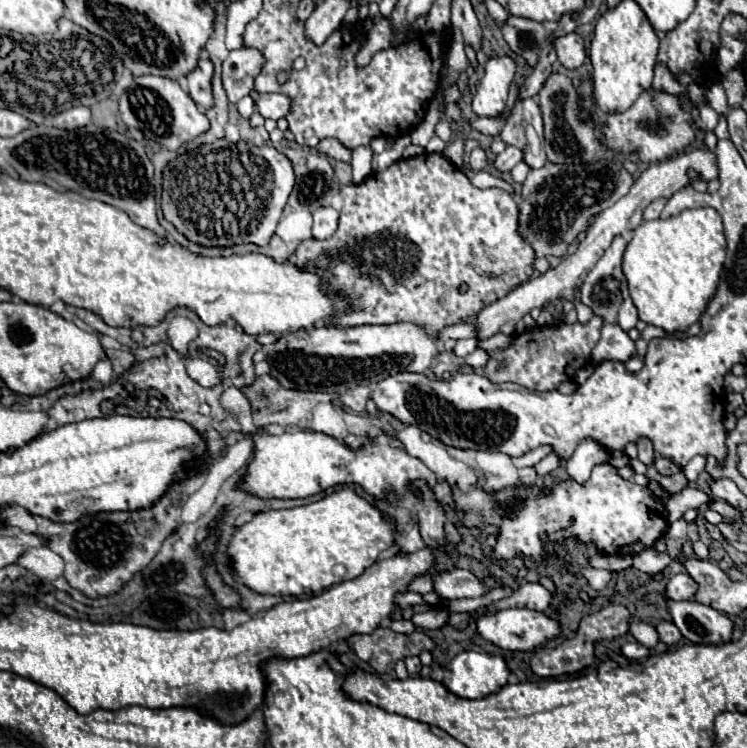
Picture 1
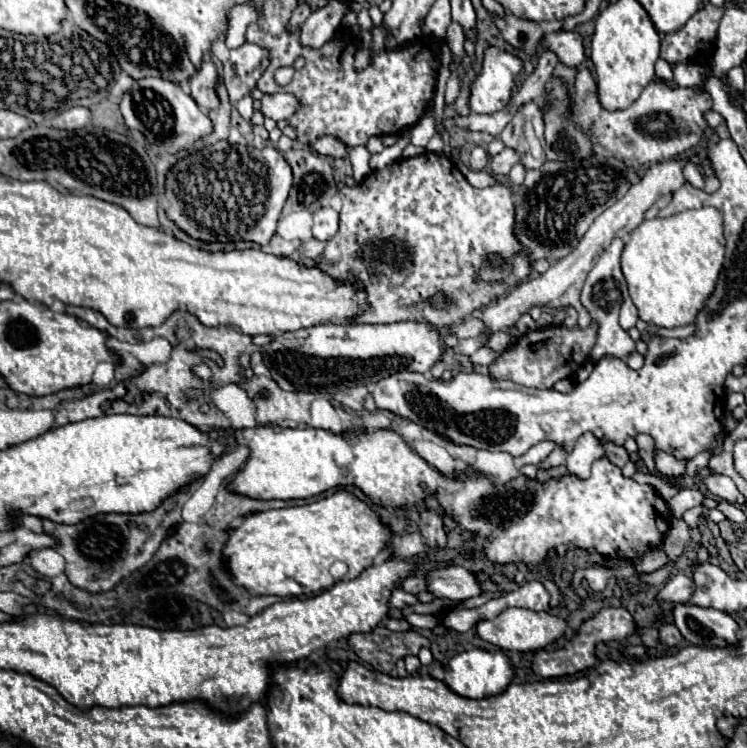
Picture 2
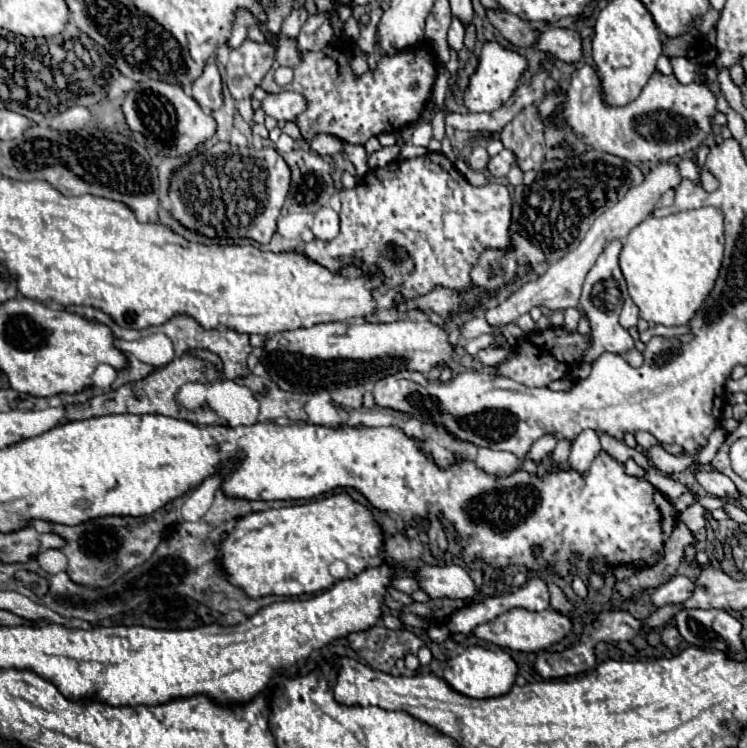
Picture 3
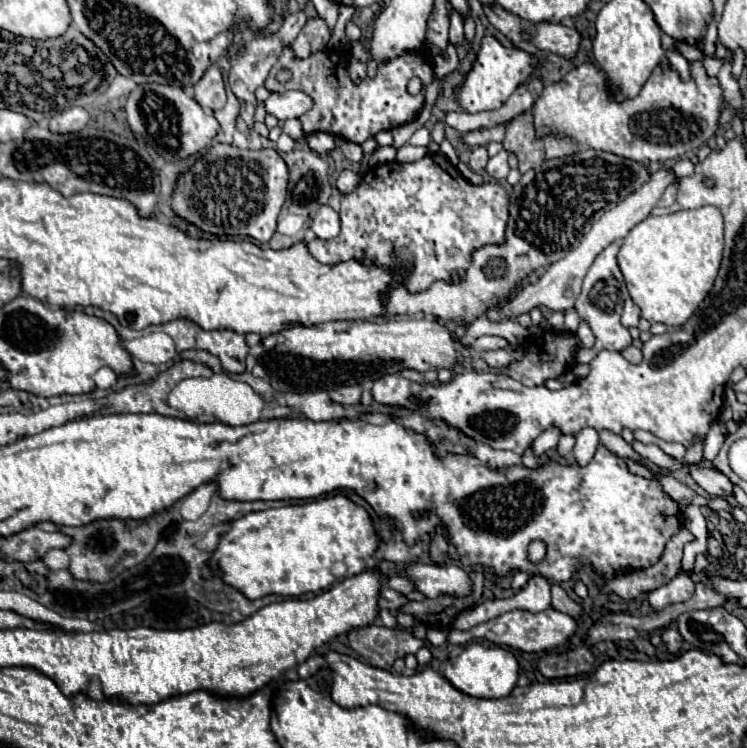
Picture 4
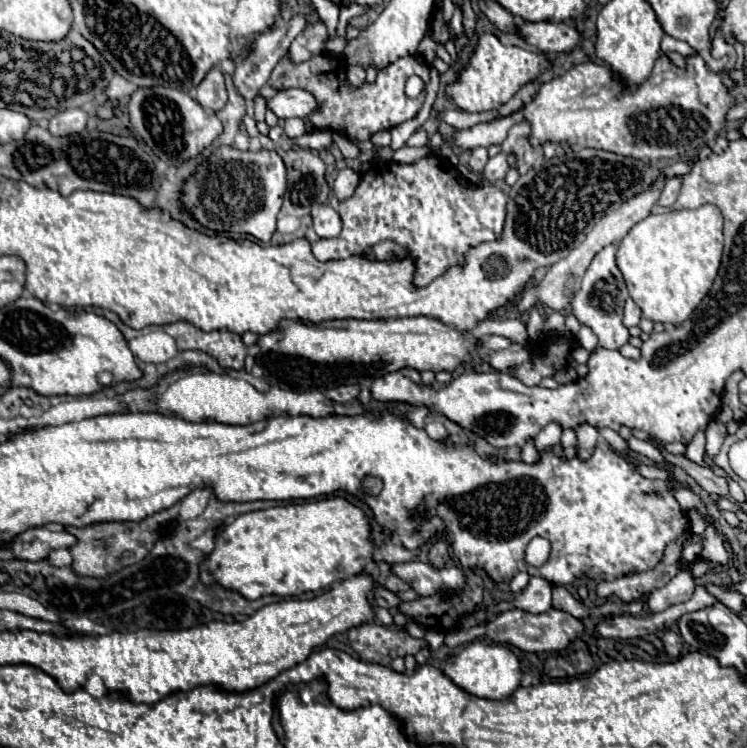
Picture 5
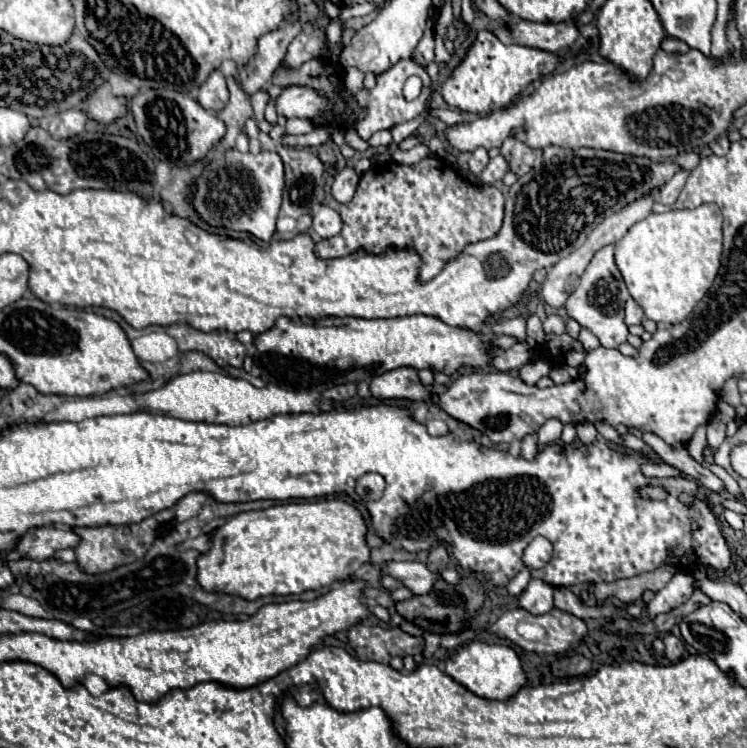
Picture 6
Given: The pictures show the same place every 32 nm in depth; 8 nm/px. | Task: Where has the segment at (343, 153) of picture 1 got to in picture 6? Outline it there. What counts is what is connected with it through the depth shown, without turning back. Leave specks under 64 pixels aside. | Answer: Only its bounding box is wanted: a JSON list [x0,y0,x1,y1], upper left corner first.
[282,126,330,148]

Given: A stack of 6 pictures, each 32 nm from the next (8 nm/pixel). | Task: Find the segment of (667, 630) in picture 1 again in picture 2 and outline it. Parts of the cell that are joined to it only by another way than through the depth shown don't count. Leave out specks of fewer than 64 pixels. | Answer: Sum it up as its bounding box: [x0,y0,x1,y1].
[658,622,682,646]

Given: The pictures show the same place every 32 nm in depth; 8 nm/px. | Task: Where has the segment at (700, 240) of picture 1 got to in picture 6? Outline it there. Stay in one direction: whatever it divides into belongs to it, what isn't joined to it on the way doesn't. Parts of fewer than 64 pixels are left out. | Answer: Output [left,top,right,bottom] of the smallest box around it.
[616,204,723,324]

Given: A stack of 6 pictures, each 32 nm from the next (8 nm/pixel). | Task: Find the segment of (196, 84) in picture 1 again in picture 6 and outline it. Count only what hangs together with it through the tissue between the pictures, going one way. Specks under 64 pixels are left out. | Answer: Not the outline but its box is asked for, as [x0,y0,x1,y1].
[198,70,228,110]

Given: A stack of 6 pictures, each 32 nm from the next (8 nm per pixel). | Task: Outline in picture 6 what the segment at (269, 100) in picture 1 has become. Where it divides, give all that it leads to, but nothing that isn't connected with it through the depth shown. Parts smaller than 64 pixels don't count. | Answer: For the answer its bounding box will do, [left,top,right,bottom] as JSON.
[274,86,330,118]

